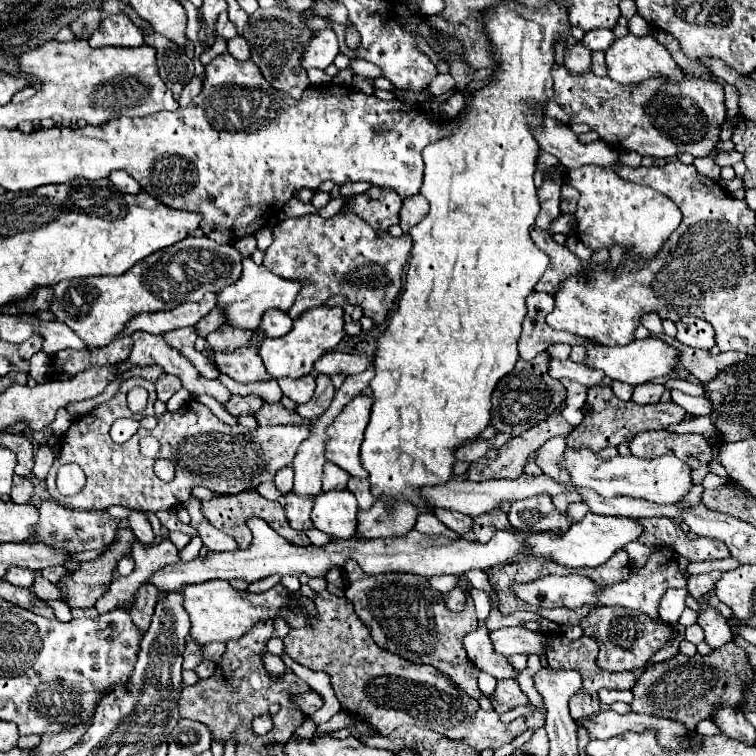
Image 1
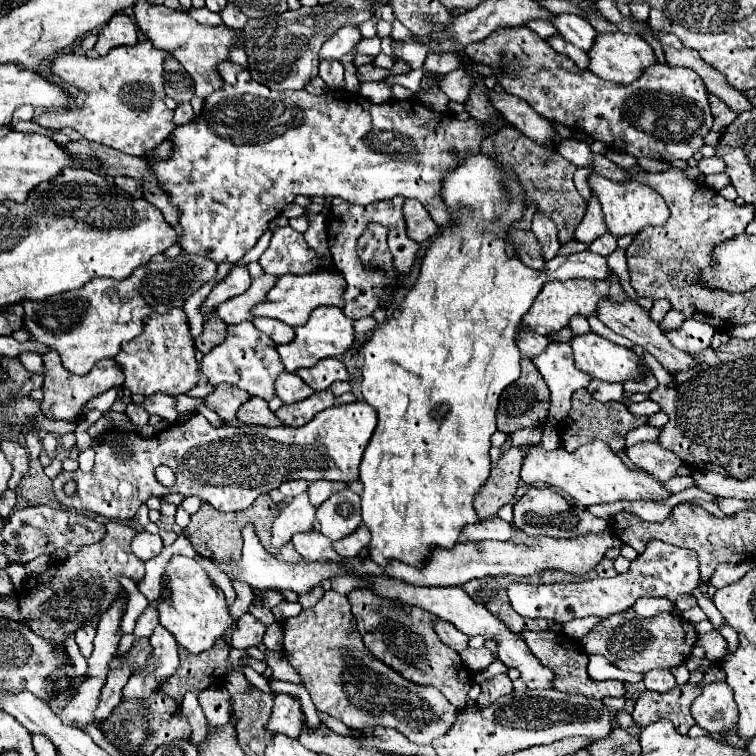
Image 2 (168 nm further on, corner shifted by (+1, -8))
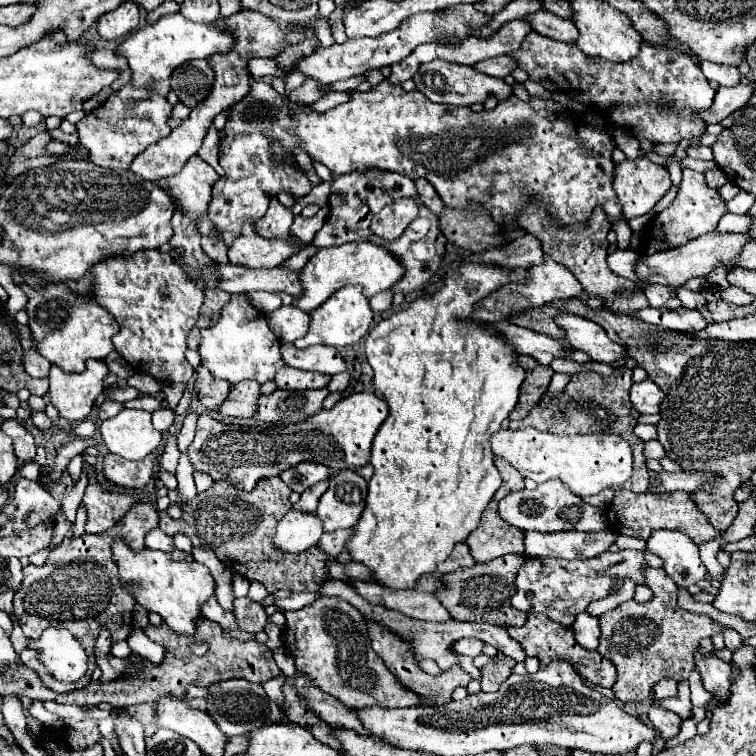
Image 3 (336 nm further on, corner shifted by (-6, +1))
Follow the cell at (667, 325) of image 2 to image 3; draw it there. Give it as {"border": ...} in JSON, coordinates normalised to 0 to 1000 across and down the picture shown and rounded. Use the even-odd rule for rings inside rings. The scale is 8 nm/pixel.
{"border":[[[897,380],[894,390],[897,390],[897,396],[905,401],[905,406],[907,406],[907,409],[921,409],[921,403],[926,403],[926,401],[931,401],[931,398],[934,398],[929,388],[913,385],[913,382],[907,382],[907,380]]]}

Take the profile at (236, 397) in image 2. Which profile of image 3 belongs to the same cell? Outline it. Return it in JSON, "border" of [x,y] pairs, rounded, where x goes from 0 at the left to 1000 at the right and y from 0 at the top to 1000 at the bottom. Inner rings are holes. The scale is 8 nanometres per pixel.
{"border":[[[262,485],[259,488],[259,504],[254,509],[262,530],[278,541],[278,544],[286,544],[294,530],[302,525],[302,515],[304,515],[304,507],[302,504],[294,504],[294,501],[283,501],[272,485]]]}

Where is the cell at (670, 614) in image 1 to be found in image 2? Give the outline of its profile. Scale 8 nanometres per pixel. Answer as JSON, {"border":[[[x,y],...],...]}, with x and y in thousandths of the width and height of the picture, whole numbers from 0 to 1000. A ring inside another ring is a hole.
{"border":[[[851,791],[851,794],[843,794],[837,807],[845,812],[845,815],[853,815],[853,817],[861,817],[861,815],[869,815],[874,810],[882,810],[882,812],[898,812],[896,804],[893,804],[893,796],[890,794],[880,794],[880,791]]]}

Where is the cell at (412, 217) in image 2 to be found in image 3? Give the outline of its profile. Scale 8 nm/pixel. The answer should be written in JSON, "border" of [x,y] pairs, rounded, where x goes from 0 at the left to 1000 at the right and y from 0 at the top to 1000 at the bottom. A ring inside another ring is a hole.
{"border":[[[548,237],[550,242],[550,250],[553,250],[553,258],[558,263],[558,269],[574,282],[574,284],[582,284],[585,276],[587,276],[587,269],[582,263],[582,258],[577,255],[577,250],[571,247],[571,242],[566,242],[563,237]]]}

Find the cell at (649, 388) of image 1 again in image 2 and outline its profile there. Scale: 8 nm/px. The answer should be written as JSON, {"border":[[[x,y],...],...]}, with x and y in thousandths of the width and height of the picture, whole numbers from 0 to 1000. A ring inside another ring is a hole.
{"border":[[[848,529],[848,532],[835,532],[832,537],[832,545],[835,548],[853,548],[853,550],[864,550],[864,548],[869,548],[874,540],[872,540],[872,534],[869,532],[864,532],[864,529]]]}

